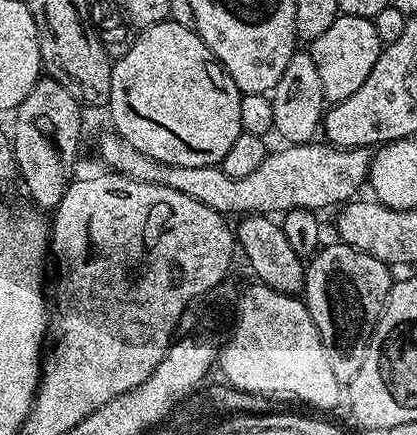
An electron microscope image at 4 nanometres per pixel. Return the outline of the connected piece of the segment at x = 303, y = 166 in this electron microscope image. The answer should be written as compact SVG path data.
M108 130L99 140L99 156L104 160L106 167L112 172L119 172L129 178L137 178L145 182L153 182L157 186L169 186L169 190L181 190L181 194L189 194L189 198L197 198L205 206L224 214L239 212L238 214L282 214L294 208L331 208L342 206L356 199L359 187L368 183L371 174L372 149L369 148L337 148L326 142L312 142L310 144L287 144L280 152L268 151L265 162L253 170L245 178L229 178L222 167L210 164L209 166L173 166L163 164L159 160L149 158L137 150L125 138L114 130Z

